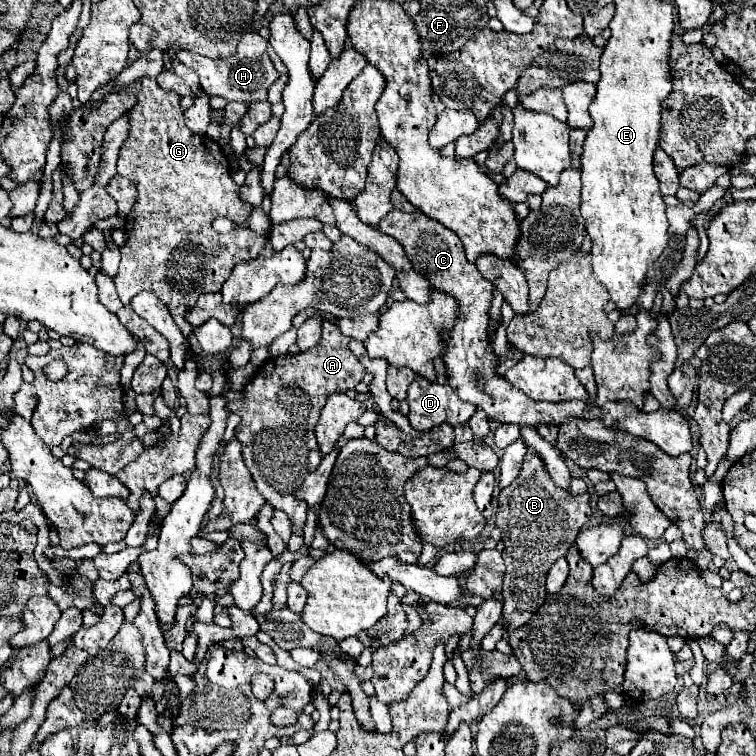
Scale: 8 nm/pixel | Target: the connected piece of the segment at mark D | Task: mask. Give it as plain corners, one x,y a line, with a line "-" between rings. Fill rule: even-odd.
435,365
437,371
437,381
431,383
423,377
415,377
415,381
409,385
409,393
407,393
407,403
409,403
409,423
411,427
419,429
419,431
429,431
435,425
441,423
449,423
449,425
461,425
467,423
469,417
475,413
475,405
461,401
459,397
455,397
455,391
451,389
451,385
447,385
447,367
445,365

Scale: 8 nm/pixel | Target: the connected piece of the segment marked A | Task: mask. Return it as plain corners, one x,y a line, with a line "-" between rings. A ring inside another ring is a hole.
335,323
323,325
319,345
299,355
269,357
245,385
243,397
229,403
229,409
241,417
235,437
243,447
243,461
253,475
255,487
269,505
287,513
291,531
299,537
303,537
307,505
295,499
295,491
321,461
315,441
319,413
329,395
355,389
365,375
365,367
349,349
349,341

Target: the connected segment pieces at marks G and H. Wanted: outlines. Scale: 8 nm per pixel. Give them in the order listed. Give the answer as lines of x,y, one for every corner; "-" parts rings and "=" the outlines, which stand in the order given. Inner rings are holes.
143,77
141,83
143,89
137,95
137,103
127,113
129,135
121,145
117,159
117,173
135,181
139,197
127,215
127,243
121,247
121,263
113,281
123,305
129,305
131,299
141,291
153,291
167,305
175,323
189,337
193,329
185,319
189,307
195,305
201,293
219,291
237,263
255,259
265,245
265,237
241,227
251,213
251,205
239,199
239,185
235,185
231,179
231,167
221,147
207,135
195,135
185,127
177,93
163,91
157,81
149,77
-
217,217
231,219
235,223
233,231
225,235
217,233
213,229
213,221
=
245,33
237,45
237,51
225,59
209,59
193,51
179,49
177,61
197,71
201,87
207,95
219,95
227,101
243,101
243,103
267,101
267,91
271,83
279,77
279,71
273,67
273,61
269,59
267,41
259,33

